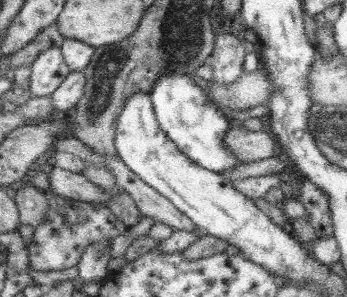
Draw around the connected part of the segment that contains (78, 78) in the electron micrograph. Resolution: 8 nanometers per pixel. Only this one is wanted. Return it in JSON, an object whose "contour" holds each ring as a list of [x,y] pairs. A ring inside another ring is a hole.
{"contour":[[[73,71],[65,77],[63,83],[50,95],[58,115],[72,112],[83,98],[85,84],[86,77],[81,71]]]}

